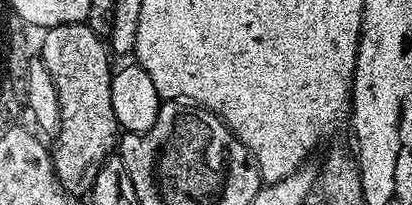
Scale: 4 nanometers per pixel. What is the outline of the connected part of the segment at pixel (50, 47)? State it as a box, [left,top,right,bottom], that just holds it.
[40,23,120,186]

